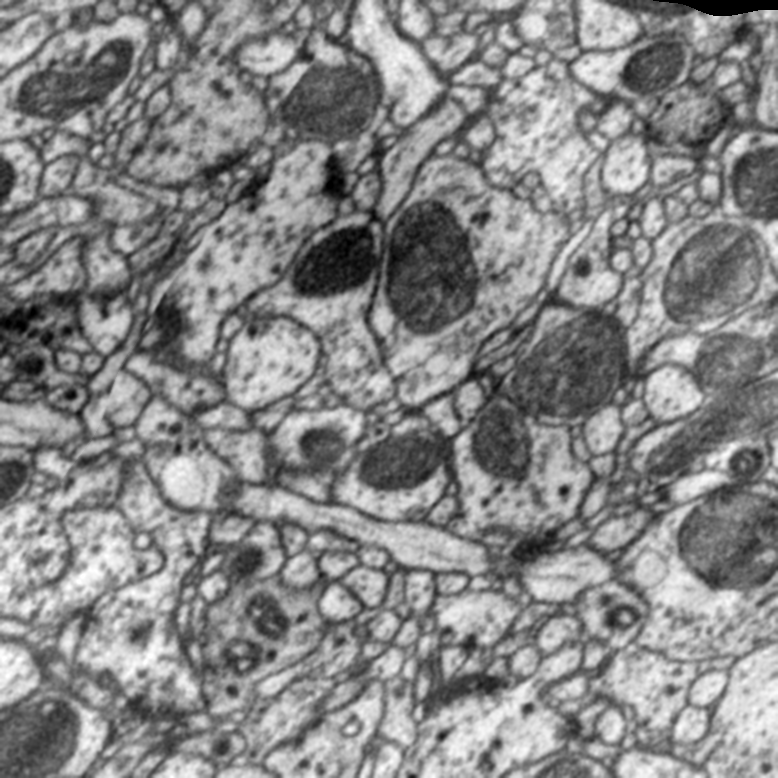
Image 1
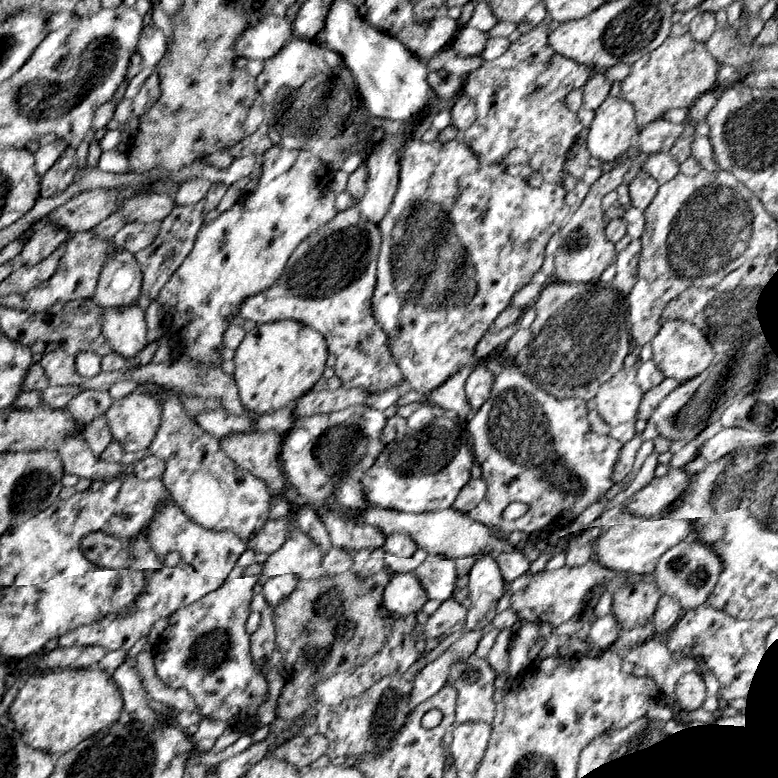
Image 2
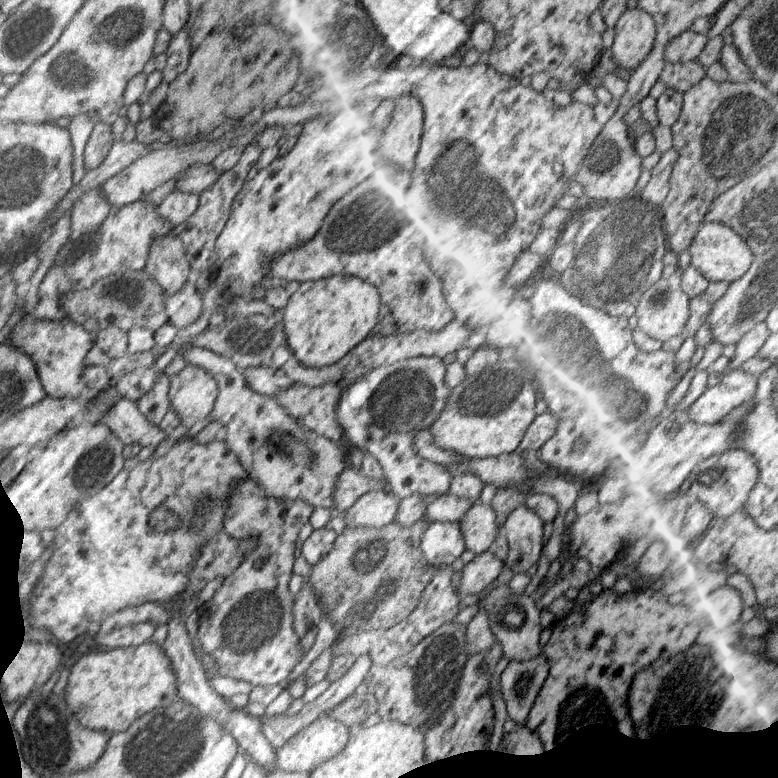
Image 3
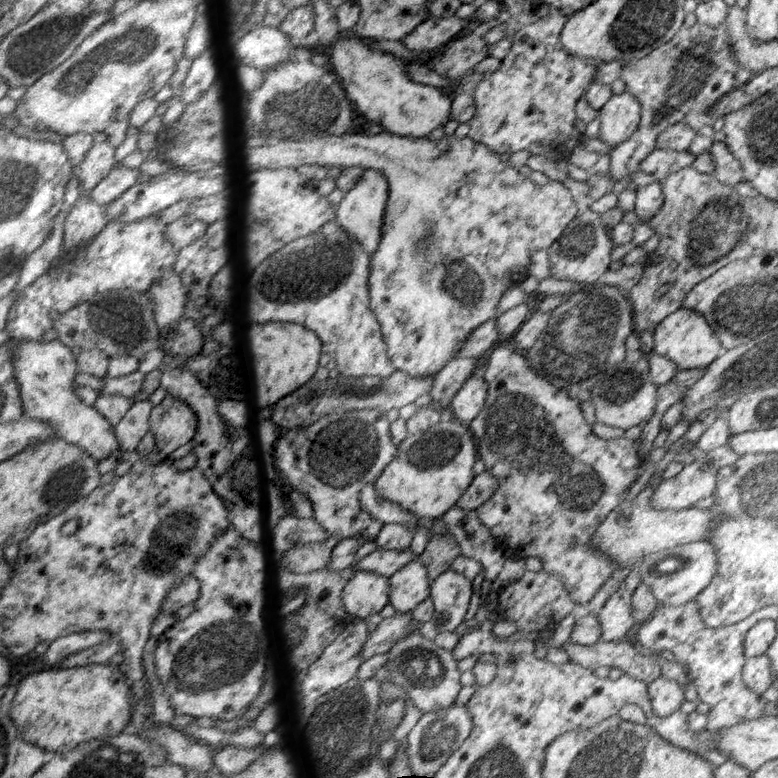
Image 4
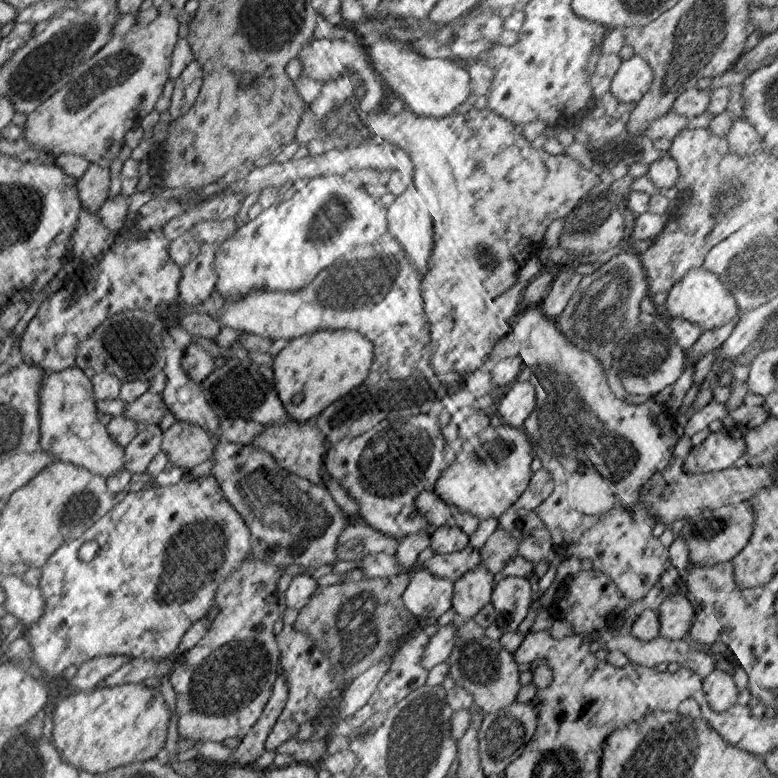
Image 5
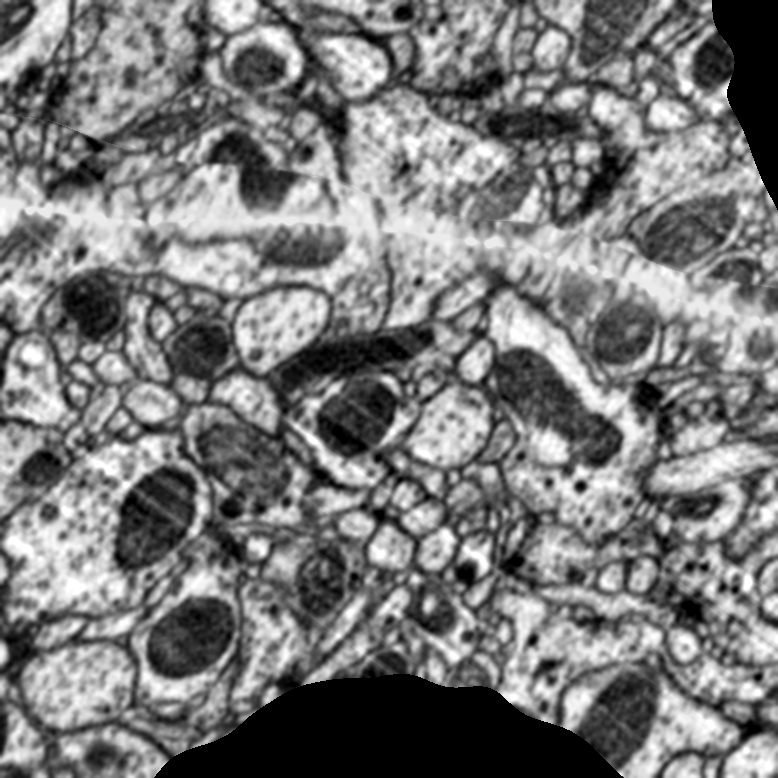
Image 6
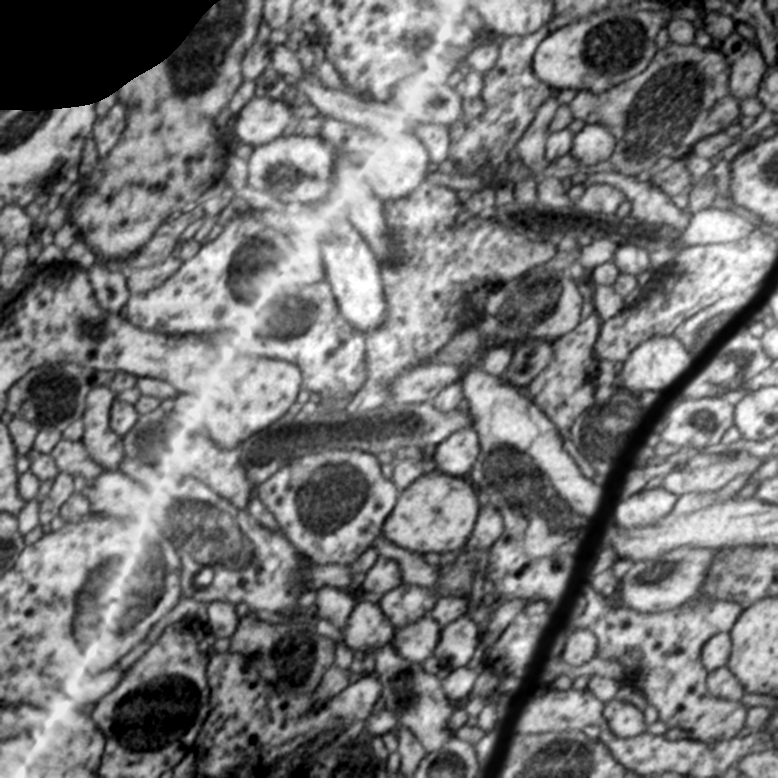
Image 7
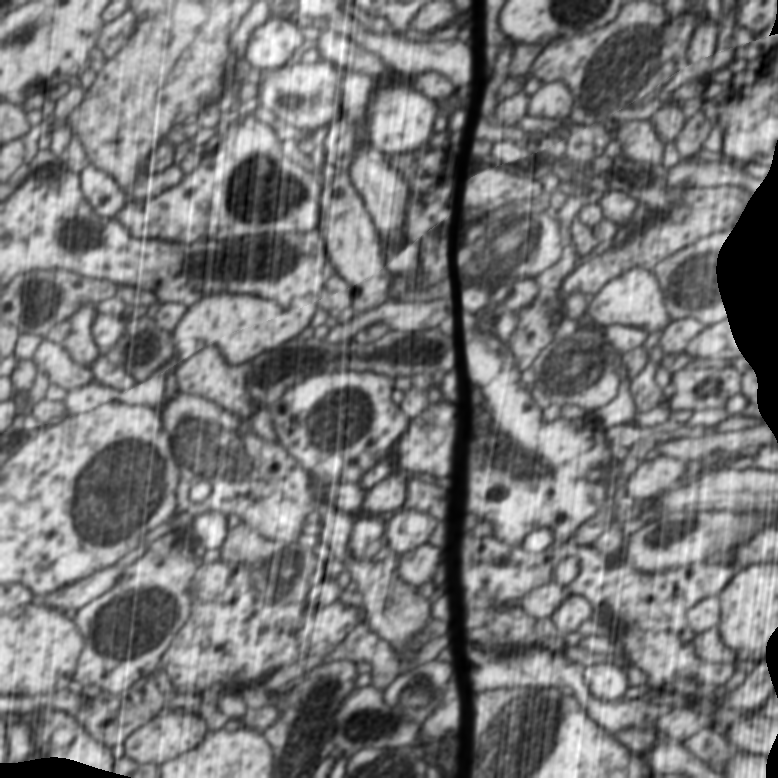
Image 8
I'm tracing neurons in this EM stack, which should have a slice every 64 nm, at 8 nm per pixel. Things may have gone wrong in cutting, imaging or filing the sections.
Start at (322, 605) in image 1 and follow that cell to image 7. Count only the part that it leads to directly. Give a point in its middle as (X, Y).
(368, 630)

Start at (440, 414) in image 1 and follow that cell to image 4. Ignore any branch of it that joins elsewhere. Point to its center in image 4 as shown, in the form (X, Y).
(449, 381)

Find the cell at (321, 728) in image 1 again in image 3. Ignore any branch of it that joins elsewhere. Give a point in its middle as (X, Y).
(463, 732)

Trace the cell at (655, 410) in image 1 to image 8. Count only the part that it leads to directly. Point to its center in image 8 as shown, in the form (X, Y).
(635, 298)

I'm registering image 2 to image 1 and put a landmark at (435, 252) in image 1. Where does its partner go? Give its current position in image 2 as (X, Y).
(430, 240)

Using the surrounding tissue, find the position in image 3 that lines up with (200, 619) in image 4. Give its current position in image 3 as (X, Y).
(235, 589)

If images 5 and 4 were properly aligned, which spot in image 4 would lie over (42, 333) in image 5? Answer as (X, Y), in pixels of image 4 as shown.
(27, 308)

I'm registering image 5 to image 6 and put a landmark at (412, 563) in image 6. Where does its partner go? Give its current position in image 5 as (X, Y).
(451, 607)

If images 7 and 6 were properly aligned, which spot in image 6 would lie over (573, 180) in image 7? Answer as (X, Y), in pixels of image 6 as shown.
(534, 81)

